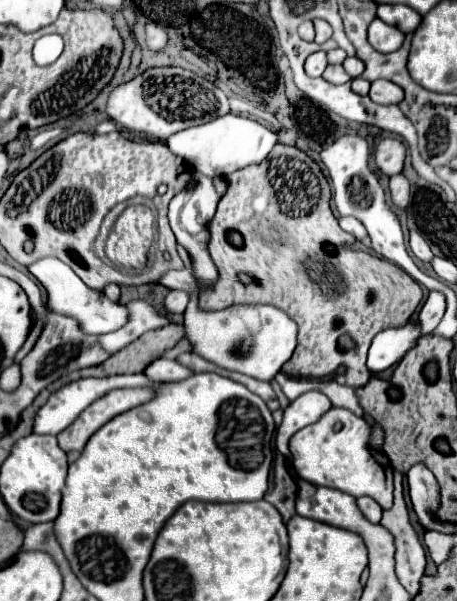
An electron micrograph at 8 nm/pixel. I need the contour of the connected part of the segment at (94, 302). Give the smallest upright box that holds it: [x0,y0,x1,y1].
[28,257,128,335]

